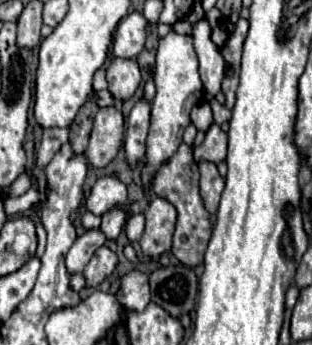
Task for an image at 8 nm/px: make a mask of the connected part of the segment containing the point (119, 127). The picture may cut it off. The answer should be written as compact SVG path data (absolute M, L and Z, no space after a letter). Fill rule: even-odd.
M115 106L101 108L93 122L89 146L85 150L89 166L107 166L115 156L123 140L123 114Z

